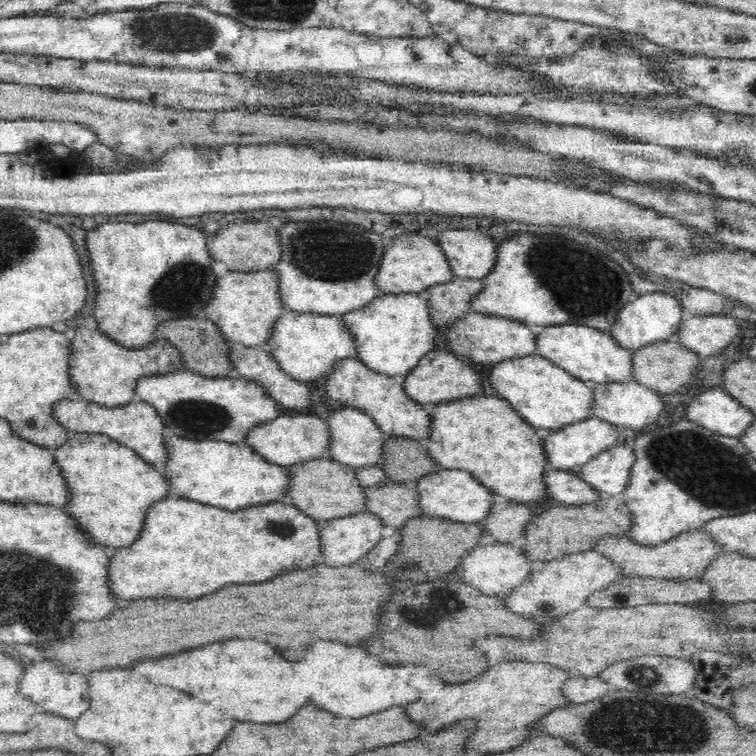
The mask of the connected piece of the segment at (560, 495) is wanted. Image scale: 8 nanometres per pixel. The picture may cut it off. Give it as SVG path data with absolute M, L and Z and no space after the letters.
M547 470L542 474L547 496L564 505L594 502L599 498L596 490L580 479L576 471Z

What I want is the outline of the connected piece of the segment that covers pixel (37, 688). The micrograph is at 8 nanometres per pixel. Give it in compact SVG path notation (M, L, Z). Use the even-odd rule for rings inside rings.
M52 660L36 662L30 668L26 668L22 680L20 680L20 694L30 698L36 704L36 712L50 712L56 716L64 716L70 720L76 720L78 716L88 710L88 680L84 674L62 674Z

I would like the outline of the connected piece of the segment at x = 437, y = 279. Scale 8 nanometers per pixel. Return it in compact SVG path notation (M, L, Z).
M404 234L394 238L392 244L385 248L374 283L380 294L406 294L427 291L431 286L449 282L453 278L448 259L435 238Z

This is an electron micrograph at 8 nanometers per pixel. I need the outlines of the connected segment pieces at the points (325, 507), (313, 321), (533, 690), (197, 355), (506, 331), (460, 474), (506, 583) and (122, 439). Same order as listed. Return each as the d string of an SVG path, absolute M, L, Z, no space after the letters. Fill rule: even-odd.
M323 456L292 464L286 467L288 482L283 500L294 505L300 512L316 521L322 527L324 523L332 518L342 518L344 515L356 514L364 511L366 496L364 489L356 479L356 469L351 466L342 465L335 460Z
M284 310L272 326L266 343L278 367L294 380L310 382L328 375L336 360L356 355L356 345L342 315L312 314Z
M502 662L502 664L498 664L498 666L490 666L484 674L480 674L478 678L474 678L474 680L468 680L468 682L464 683L455 683L455 677L454 683L452 681L450 682L444 682L444 680L437 681L435 685L433 686L432 690L429 690L427 692L423 692L420 695L420 699L417 702L410 702L410 704L402 704L402 706L406 709L406 714L412 718L412 720L415 720L418 722L418 724L430 732L437 732L440 729L443 729L444 727L451 725L452 723L455 723L456 721L464 720L464 719L474 719L476 721L476 734L466 742L466 746L468 748L472 748L472 750L476 750L476 752L482 752L482 754L496 754L496 752L504 752L504 750L512 750L514 746L518 746L522 740L525 740L527 737L530 737L533 732L528 732L528 730L532 730L532 726L542 718L542 716L548 714L549 712L552 712L552 710L556 710L556 708L564 708L564 706L568 706L570 702L566 700L566 697L562 695L562 691L560 688L562 688L562 684L566 682L569 678L569 674L566 674L564 670L558 670L554 666L548 666L548 664L538 664L538 662L532 662L532 664L528 664L528 662Z
M190 316L162 321L156 328L156 336L168 341L180 351L184 363L183 370L205 377L226 377L232 369L232 363L228 359L230 343L223 338L218 326L206 318Z
M468 312L452 326L448 326L448 349L458 359L470 364L496 364L510 358L523 358L536 354L536 329L515 319L490 317L476 312Z
M439 469L436 472L424 474L411 485L416 488L418 505L422 513L454 522L480 523L488 514L494 497L486 486L481 485L465 470Z
M477 543L464 558L460 560L459 567L462 568L462 582L478 588L486 596L498 596L498 594L508 594L512 588L520 586L524 578L528 578L532 564L522 553L522 544L514 543L496 543L482 545Z
M64 398L64 400L58 400L56 404L52 404L52 414L69 433L106 434L113 441L134 450L140 458L150 463L154 470L160 471L164 475L166 449L162 430L166 428L166 425L155 408L147 402L135 399L126 406L107 407L82 398L76 400Z

